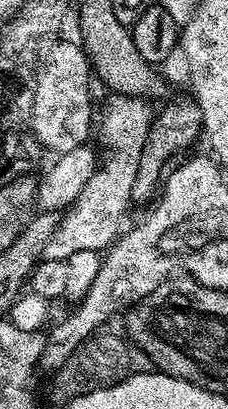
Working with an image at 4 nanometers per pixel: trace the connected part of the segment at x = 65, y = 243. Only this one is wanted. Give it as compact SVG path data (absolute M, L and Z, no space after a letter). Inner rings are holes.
M120 93L109 99L111 101L107 103L106 110L100 113L106 154L103 157L101 154L92 179L84 183L84 191L80 191L73 205L61 216L57 231L42 252L45 260L66 262L76 255L76 251L105 251L120 236L126 208L132 205L132 183L136 180L141 148L144 147L145 137L155 121L156 113L150 110L151 102L144 97L129 97Z

